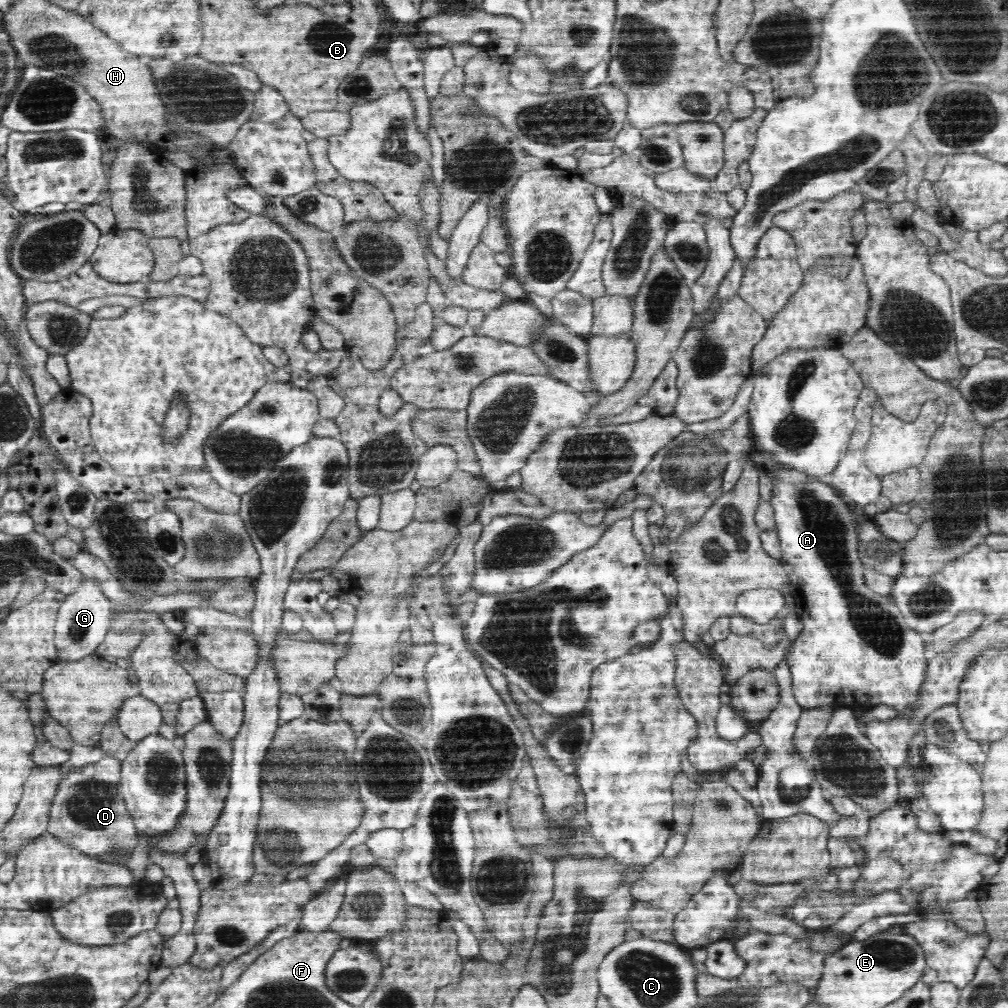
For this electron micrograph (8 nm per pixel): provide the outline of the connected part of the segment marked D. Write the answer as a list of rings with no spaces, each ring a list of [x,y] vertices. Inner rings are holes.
[[[105,755],[98,762],[70,770],[58,784],[50,808],[50,822],[48,822],[47,832],[54,835],[60,843],[74,847],[84,854],[94,856],[104,863],[126,864],[132,850],[137,846],[138,834],[134,819],[127,812],[127,807],[120,795],[120,780],[121,761],[113,756]],[[114,849],[122,849],[122,851],[126,851],[126,854],[122,854],[120,860],[115,860],[113,858]]]

